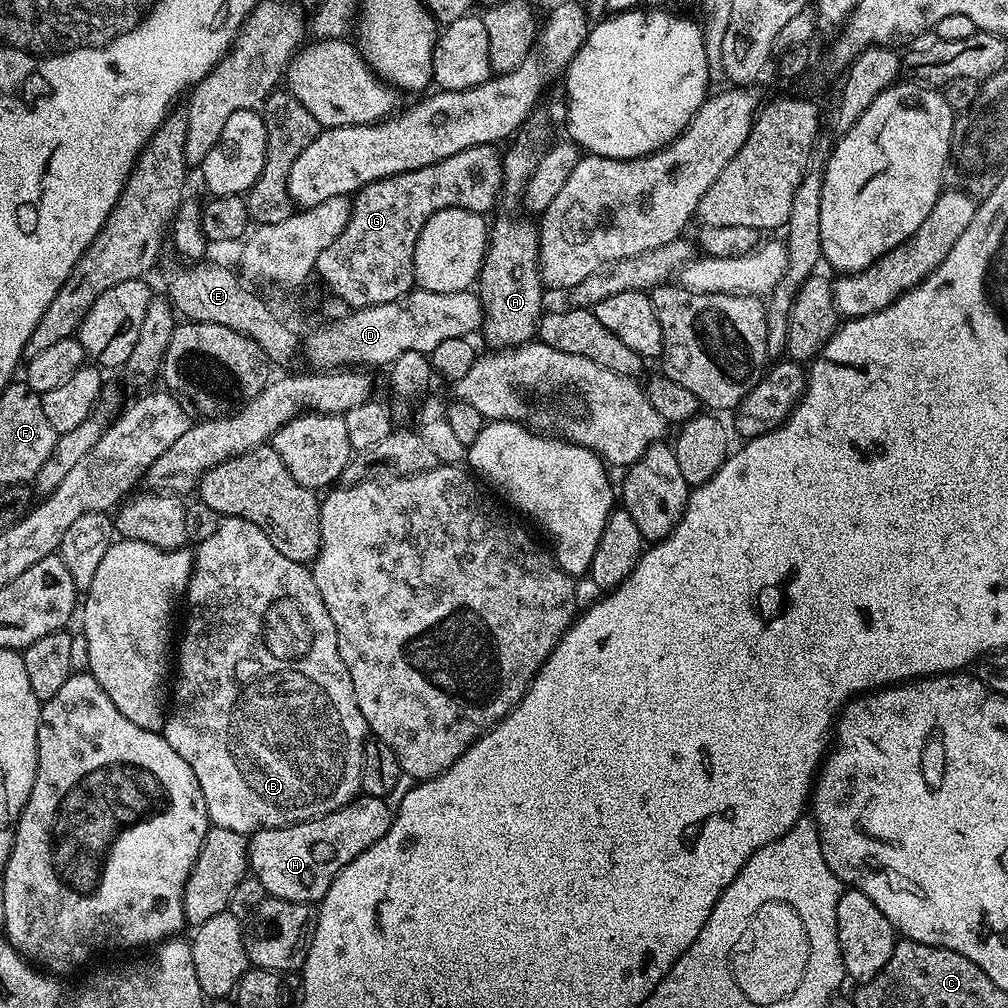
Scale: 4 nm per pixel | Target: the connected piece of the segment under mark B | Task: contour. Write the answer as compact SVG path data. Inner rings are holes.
M226 516L212 537L195 545L187 600L188 621L184 624L184 637L181 640L179 637L174 652L174 691L162 735L174 750L178 750L178 754L182 754L185 762L190 762L190 770L194 770L194 778L198 778L198 786L202 786L202 798L206 798L209 821L217 828L251 834L260 828L285 828L288 824L316 820L356 799L362 778L364 741L369 739L370 733L366 718L362 718L362 710L358 710L358 698L354 698L350 670L346 670L346 662L342 662L342 654L338 654L338 634L330 610L326 610L326 602L322 602L322 594L318 594L318 586L314 586L311 571L274 550L274 542L270 542L254 522Z

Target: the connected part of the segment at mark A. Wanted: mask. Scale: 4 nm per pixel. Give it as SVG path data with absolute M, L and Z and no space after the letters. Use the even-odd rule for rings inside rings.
M504 212L496 221L491 221L488 248L480 267L478 295L484 306L482 333L492 350L529 343L537 335L540 318L546 312L546 289L540 276L540 229L535 219L521 212Z

